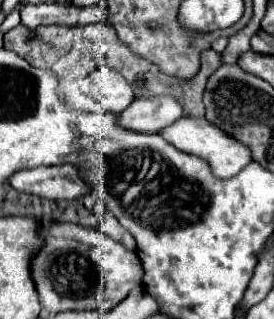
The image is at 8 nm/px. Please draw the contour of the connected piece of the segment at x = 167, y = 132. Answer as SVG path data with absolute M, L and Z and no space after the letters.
M182 117L182 119L174 121L172 125L168 125L164 131L160 131L160 135L170 145L174 145L178 151L204 159L218 179L234 177L236 173L242 171L242 167L246 167L252 161L252 157L248 155L248 149L242 143L236 143L236 139L228 139L228 135L224 135L220 129L212 127L212 123L208 123L204 117L202 119Z

